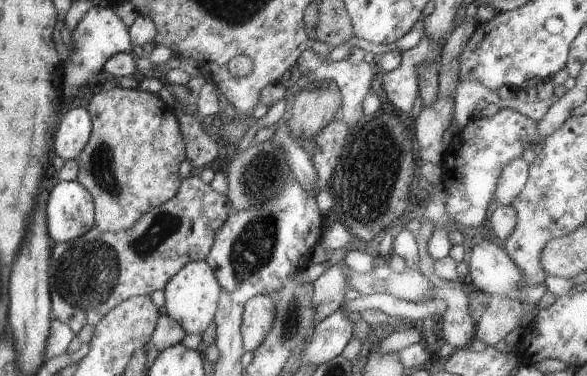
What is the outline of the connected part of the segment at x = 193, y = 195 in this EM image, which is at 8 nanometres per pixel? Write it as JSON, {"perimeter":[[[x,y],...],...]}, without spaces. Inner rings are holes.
{"perimeter":[[[187,175],[178,185],[174,197],[146,211],[142,217],[136,219],[132,227],[110,233],[92,226],[92,229],[80,237],[64,243],[54,242],[50,248],[47,267],[52,318],[58,319],[74,333],[78,333],[84,325],[95,326],[112,307],[125,299],[142,294],[150,296],[156,289],[162,289],[170,277],[186,263],[206,259],[214,235],[230,210],[231,203],[227,197],[212,191],[209,183],[204,183],[198,175]]]}

